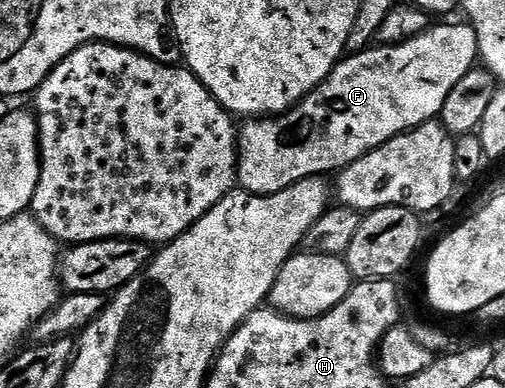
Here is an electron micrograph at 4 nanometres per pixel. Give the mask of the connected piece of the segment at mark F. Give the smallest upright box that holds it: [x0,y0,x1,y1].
[237,22,479,196]

